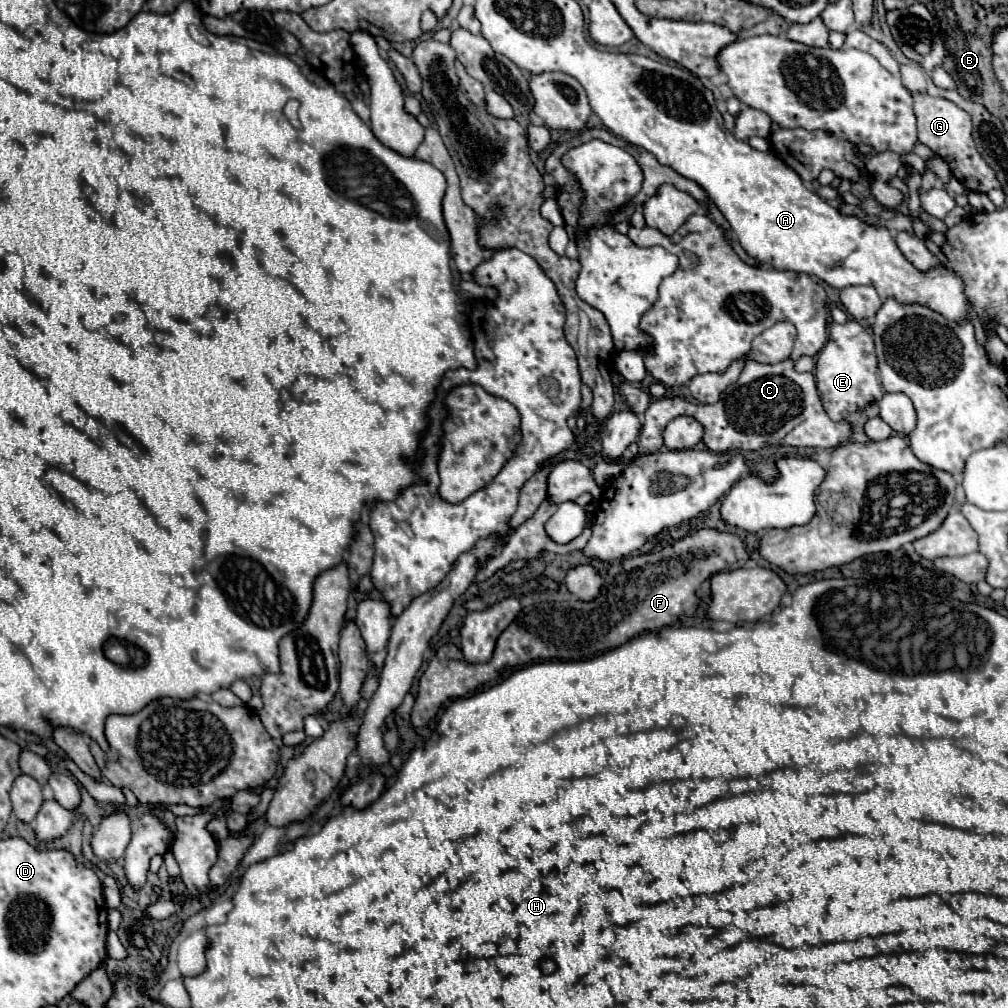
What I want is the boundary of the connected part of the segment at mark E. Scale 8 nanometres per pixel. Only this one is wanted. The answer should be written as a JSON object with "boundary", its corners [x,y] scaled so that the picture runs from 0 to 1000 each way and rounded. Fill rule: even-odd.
{"boundary":[[[846,316],[838,321],[822,323],[822,339],[813,349],[811,357],[811,387],[816,397],[816,405],[824,417],[834,419],[838,413],[848,409],[850,405],[858,405],[860,401],[876,395],[878,387],[872,379],[872,365],[864,326],[853,322]]]}

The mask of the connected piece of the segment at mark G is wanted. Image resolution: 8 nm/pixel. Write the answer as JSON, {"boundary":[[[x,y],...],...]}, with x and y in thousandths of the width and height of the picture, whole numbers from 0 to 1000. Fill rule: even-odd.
{"boundary":[[[906,93],[908,97],[908,115],[910,115],[910,131],[912,131],[912,141],[922,145],[932,157],[936,157],[941,167],[943,173],[957,183],[959,188],[965,190],[981,190],[985,187],[993,187],[991,179],[987,177],[985,169],[975,161],[973,153],[967,147],[967,141],[963,137],[963,115],[953,109],[949,103],[936,99],[936,97],[926,97],[922,93]]]}

